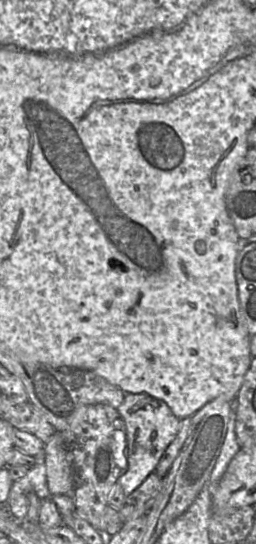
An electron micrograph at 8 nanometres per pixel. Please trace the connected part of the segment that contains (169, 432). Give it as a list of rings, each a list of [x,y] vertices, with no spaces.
[[[126,393],[123,403],[117,409],[126,425],[128,459],[127,470],[119,477],[118,483],[128,496],[155,472],[161,457],[176,438],[181,420],[165,402],[146,393]]]

